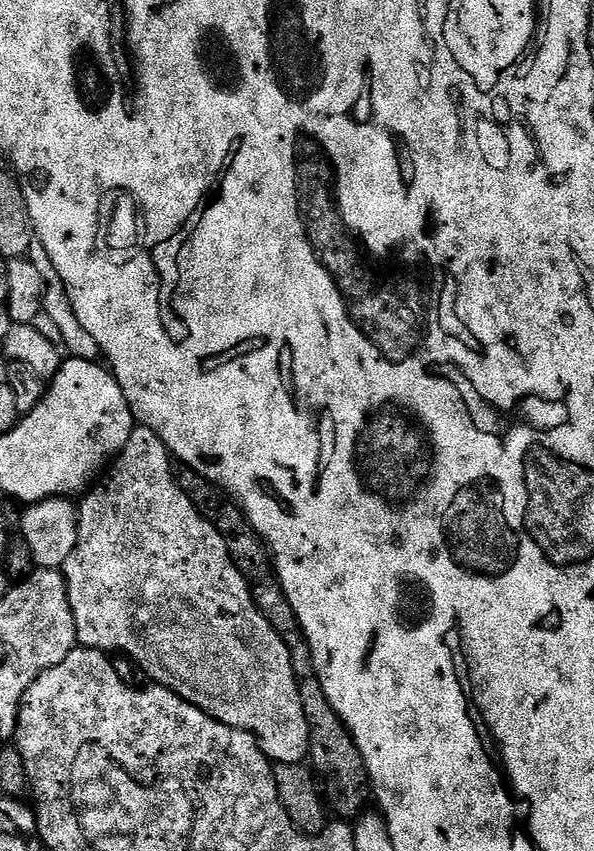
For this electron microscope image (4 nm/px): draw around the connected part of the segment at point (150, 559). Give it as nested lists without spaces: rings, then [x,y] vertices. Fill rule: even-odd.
[[[133,427],[130,438],[119,456],[111,461],[106,474],[101,475],[98,482],[93,483],[83,493],[82,499],[84,501],[79,501],[78,504],[78,542],[74,550],[70,550],[70,558],[66,558],[62,569],[70,598],[70,610],[74,610],[77,645],[81,648],[96,648],[105,654],[127,656],[129,660],[134,661],[137,668],[148,675],[153,685],[169,688],[174,694],[198,706],[198,710],[202,710],[207,716],[213,716],[226,726],[249,732],[269,760],[276,764],[304,764],[308,760],[310,726],[306,722],[306,710],[302,710],[300,681],[294,674],[290,650],[283,638],[274,630],[274,626],[270,626],[270,622],[266,622],[266,618],[256,609],[248,579],[232,561],[223,534],[192,505],[190,498],[186,498],[186,494],[178,486],[174,460],[162,438],[158,438],[158,434],[154,434],[154,430],[149,428]]]

